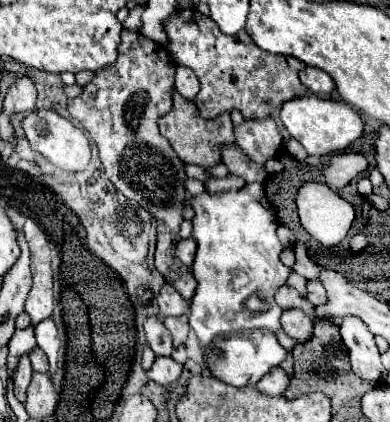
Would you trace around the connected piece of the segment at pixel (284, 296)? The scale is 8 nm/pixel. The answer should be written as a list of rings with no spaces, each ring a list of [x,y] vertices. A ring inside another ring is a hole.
[[[284,284],[278,292],[276,292],[276,302],[286,310],[286,308],[300,308],[300,310],[304,310],[308,316],[312,316],[312,312],[314,312],[314,308],[312,308],[312,304],[306,300],[306,298],[302,298],[292,286],[288,286],[288,284]]]

